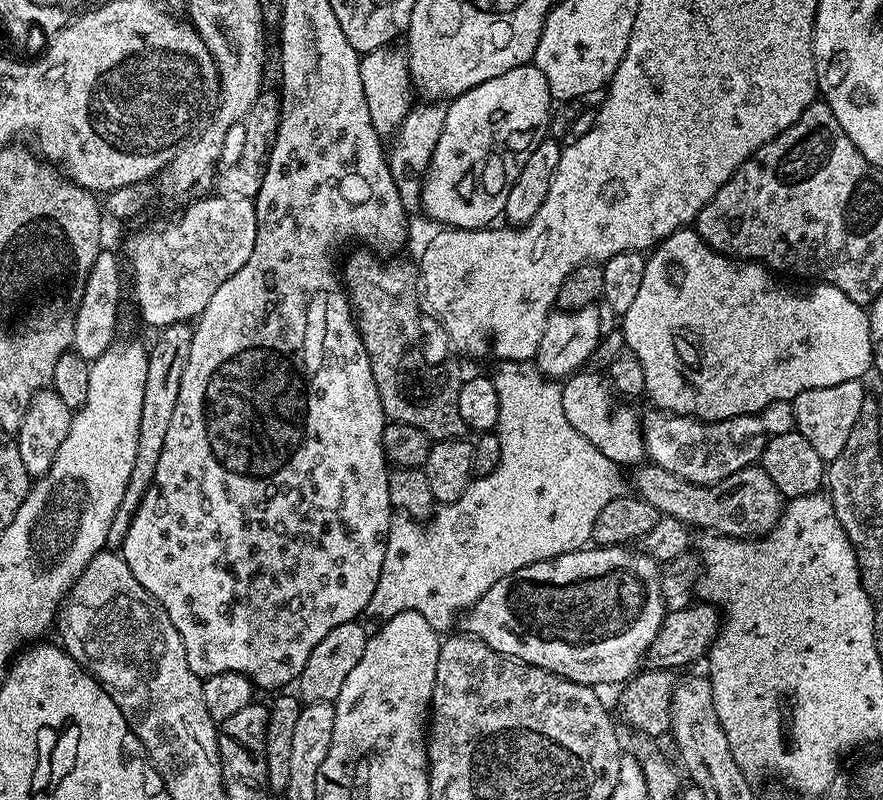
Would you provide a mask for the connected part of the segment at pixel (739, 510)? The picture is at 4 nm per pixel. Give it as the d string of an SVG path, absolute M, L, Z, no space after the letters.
M651 462L641 463L635 472L636 496L657 508L661 516L681 520L693 529L704 528L700 530L707 530L717 536L759 538L771 532L780 520L780 491L778 486L774 486L774 482L770 482L770 474L766 474L759 466L738 470L730 474L730 478L711 486L679 480L674 474Z

